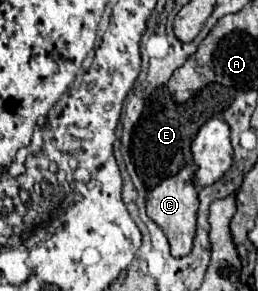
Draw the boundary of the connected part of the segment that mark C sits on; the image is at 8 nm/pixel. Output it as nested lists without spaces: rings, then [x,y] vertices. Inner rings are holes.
[[[196,164],[184,166],[176,176],[170,176],[164,182],[160,182],[148,194],[146,200],[148,216],[164,230],[172,248],[172,256],[186,256],[192,250],[192,240],[196,234],[196,214],[198,214],[198,192],[192,182],[194,172],[196,172]]]

